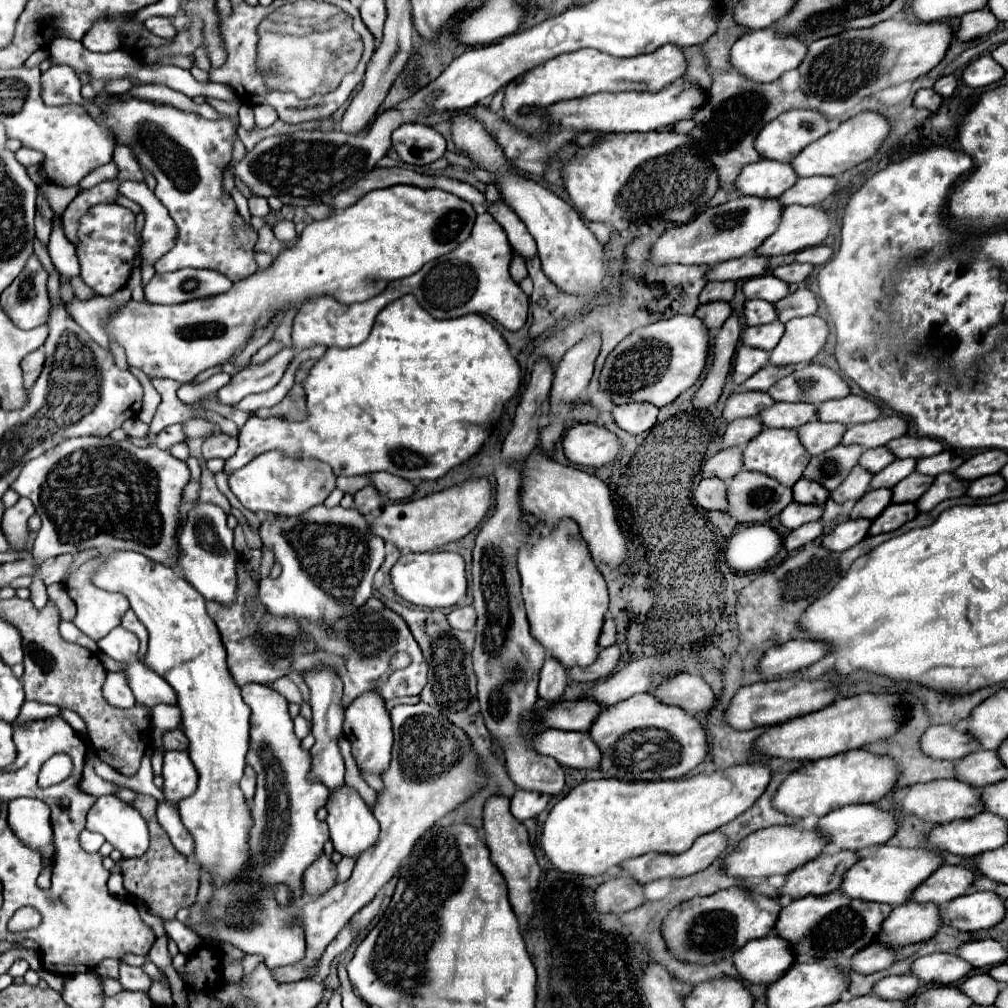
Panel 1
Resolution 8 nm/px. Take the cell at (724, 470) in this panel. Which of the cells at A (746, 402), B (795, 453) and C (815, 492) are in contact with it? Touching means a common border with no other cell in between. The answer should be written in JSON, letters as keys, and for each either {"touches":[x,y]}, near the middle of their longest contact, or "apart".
{"A":"apart","B":{"touches":[742,459]},"C":"apart"}

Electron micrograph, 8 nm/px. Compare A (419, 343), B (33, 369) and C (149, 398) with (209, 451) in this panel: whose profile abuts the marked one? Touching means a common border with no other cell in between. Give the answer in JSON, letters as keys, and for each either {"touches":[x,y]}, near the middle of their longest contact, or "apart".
{"A":{"touches":[235,450]},"B":"apart","C":"apart"}

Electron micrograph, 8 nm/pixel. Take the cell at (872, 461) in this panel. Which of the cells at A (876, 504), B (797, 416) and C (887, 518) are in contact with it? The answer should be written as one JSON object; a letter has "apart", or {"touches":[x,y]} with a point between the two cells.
{"A":"apart","B":"apart","C":"apart"}

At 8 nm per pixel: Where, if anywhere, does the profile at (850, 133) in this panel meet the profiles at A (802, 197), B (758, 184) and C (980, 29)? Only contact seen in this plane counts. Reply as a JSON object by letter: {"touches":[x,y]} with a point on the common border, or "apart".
{"A":{"touches":[816,175]},"B":{"touches":[794,170]},"C":"apart"}

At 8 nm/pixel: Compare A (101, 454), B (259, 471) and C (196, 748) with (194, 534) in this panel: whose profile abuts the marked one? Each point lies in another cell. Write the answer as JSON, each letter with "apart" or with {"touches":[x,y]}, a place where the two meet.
{"A":{"touches":[177,542]},"B":"apart","C":{"touches":[189,582]}}

